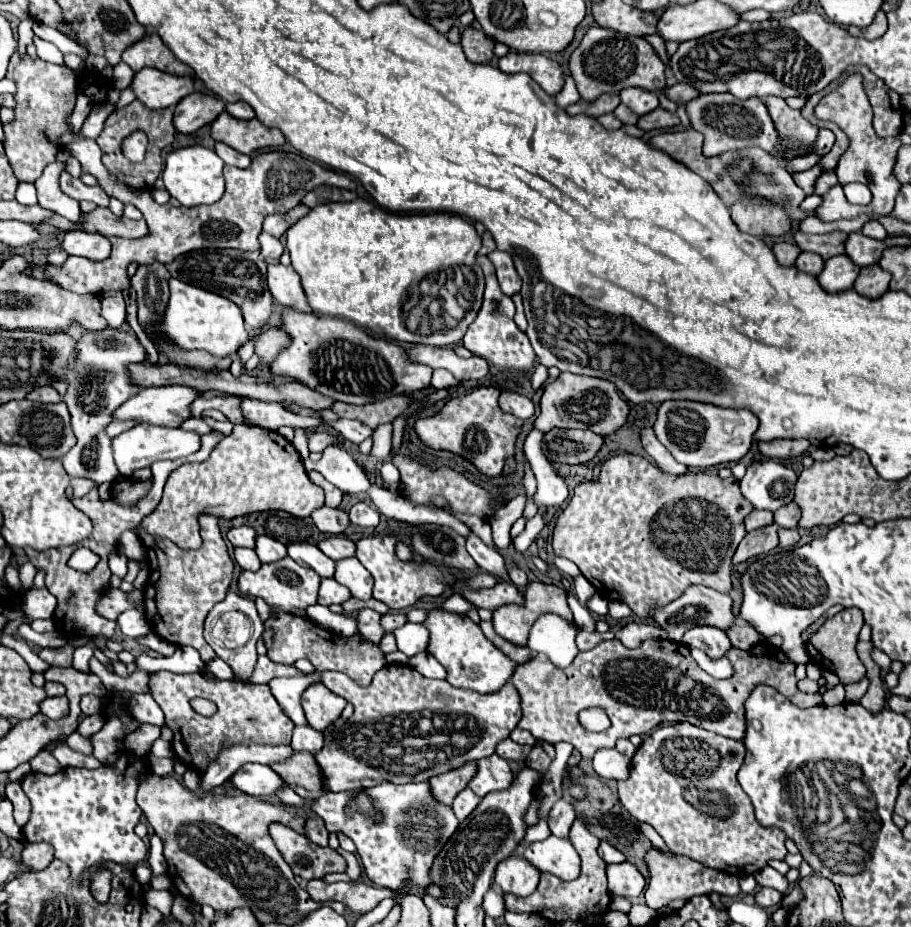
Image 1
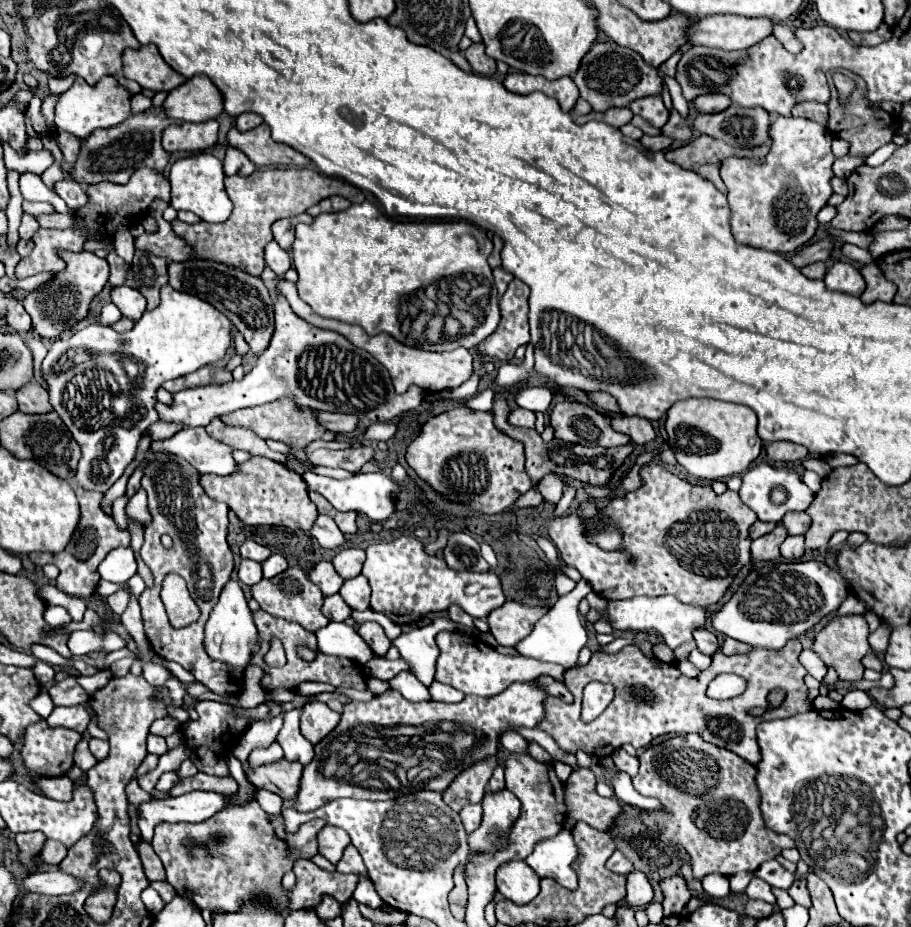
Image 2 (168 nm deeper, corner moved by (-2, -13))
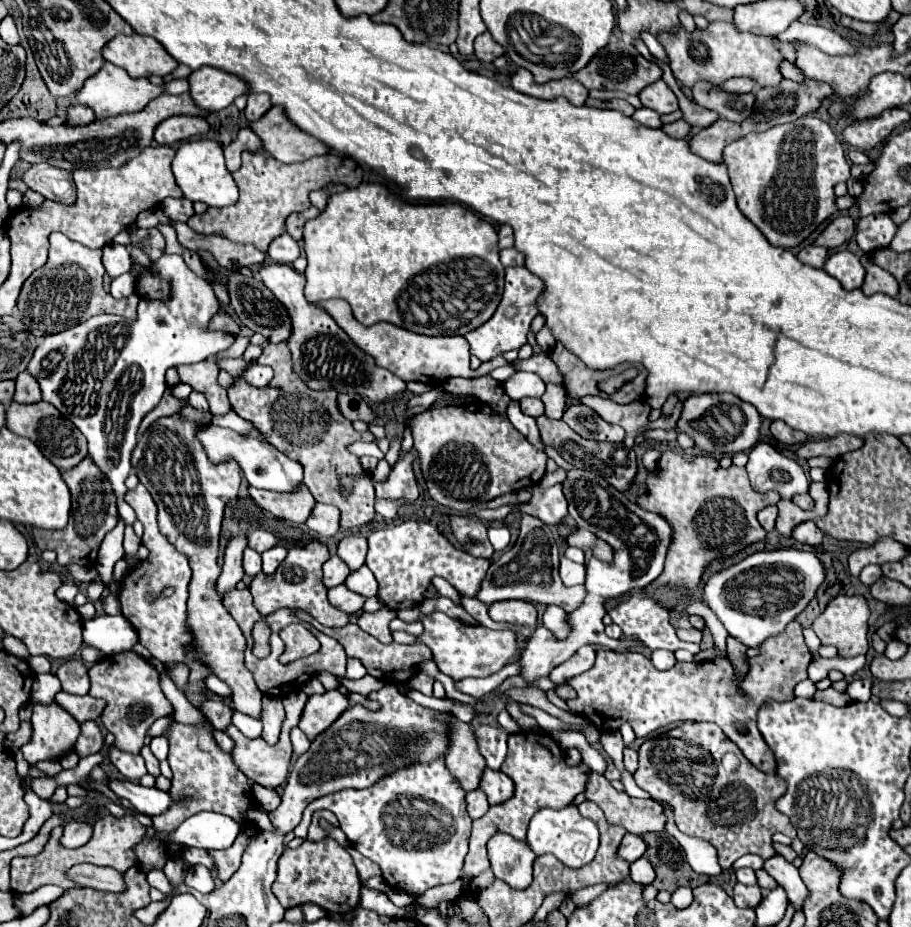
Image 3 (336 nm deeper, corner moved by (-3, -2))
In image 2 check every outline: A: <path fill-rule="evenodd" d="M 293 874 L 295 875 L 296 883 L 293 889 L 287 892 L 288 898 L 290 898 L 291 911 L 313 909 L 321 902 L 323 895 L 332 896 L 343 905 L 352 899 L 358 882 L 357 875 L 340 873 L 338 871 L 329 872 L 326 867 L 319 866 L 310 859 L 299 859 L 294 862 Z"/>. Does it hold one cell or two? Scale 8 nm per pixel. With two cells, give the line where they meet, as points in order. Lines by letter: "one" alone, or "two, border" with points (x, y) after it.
A: one

